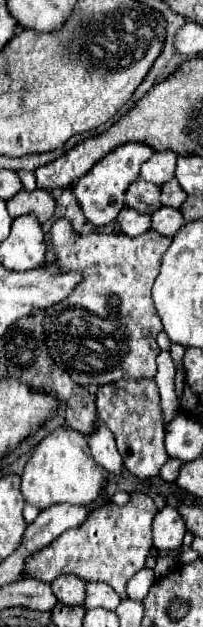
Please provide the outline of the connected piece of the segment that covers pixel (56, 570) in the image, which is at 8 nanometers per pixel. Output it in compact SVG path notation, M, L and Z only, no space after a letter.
M130 494L130 502L126 506L116 506L108 502L96 508L84 524L78 528L60 534L48 548L40 550L26 562L26 574L40 578L44 582L52 582L56 576L76 574L84 582L106 582L110 584L122 600L128 598L126 584L128 580L146 566L146 556L152 552L152 520L158 508L152 498L146 494Z

